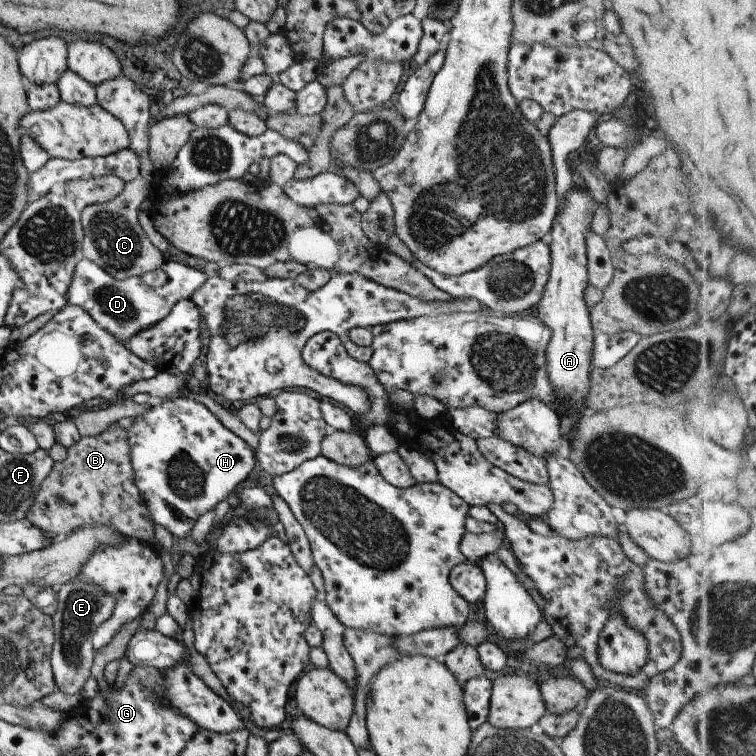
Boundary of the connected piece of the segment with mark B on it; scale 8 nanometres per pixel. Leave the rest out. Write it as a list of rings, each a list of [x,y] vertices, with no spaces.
[[[116,422],[96,436],[81,437],[73,445],[74,456],[55,462],[24,519],[52,542],[81,527],[107,525],[141,543],[157,545],[153,540],[155,523],[134,482],[127,430]]]

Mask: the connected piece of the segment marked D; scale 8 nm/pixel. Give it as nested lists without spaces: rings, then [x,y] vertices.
[[[84,258],[75,266],[68,289],[68,303],[81,306],[98,326],[125,345],[135,334],[166,318],[178,301],[191,299],[192,294],[199,290],[207,279],[208,276],[196,268],[176,261],[166,261],[160,269],[153,272],[118,280],[94,261]]]

